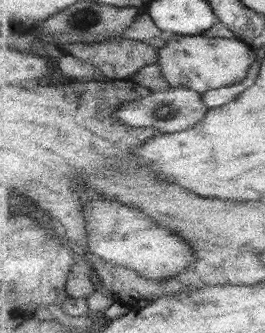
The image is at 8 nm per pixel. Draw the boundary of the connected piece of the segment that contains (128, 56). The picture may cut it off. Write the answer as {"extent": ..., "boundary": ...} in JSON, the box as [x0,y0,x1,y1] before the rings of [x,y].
{"extent":[73,40,160,80],"boundary":[[[137,40],[130,43],[98,41],[98,46],[84,46],[83,42],[77,42],[77,46],[73,46],[73,56],[79,56],[83,60],[91,60],[93,65],[100,68],[102,78],[106,80],[129,80],[131,76],[135,76],[145,66],[159,63],[160,56],[158,52],[159,50],[154,46],[141,44]]]}

